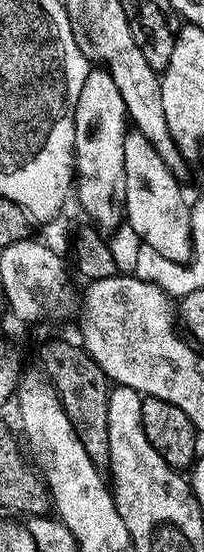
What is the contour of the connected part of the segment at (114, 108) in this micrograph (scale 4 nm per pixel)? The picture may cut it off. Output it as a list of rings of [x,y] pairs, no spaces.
[[[104,67],[90,68],[83,91],[79,91],[79,103],[75,103],[75,190],[82,211],[90,217],[88,220],[105,231],[115,230],[125,215],[125,121],[127,125],[127,110],[115,79]]]

